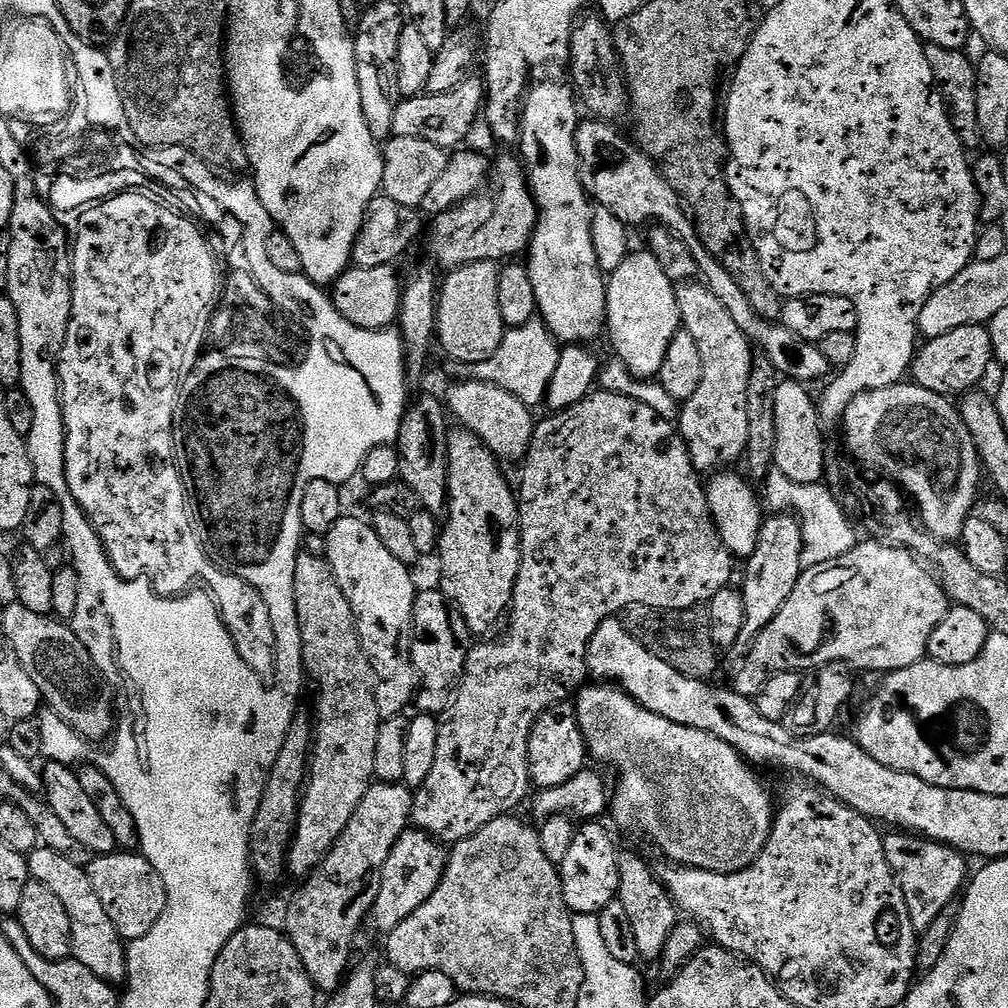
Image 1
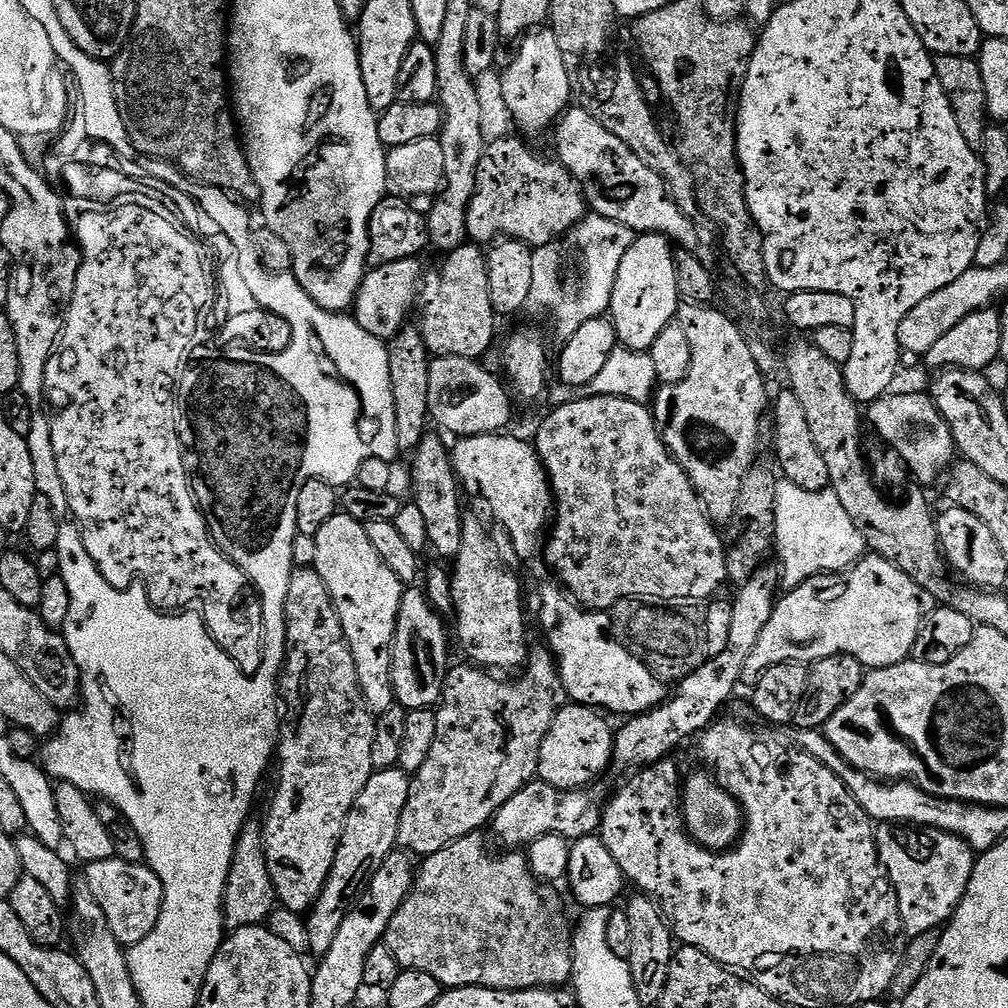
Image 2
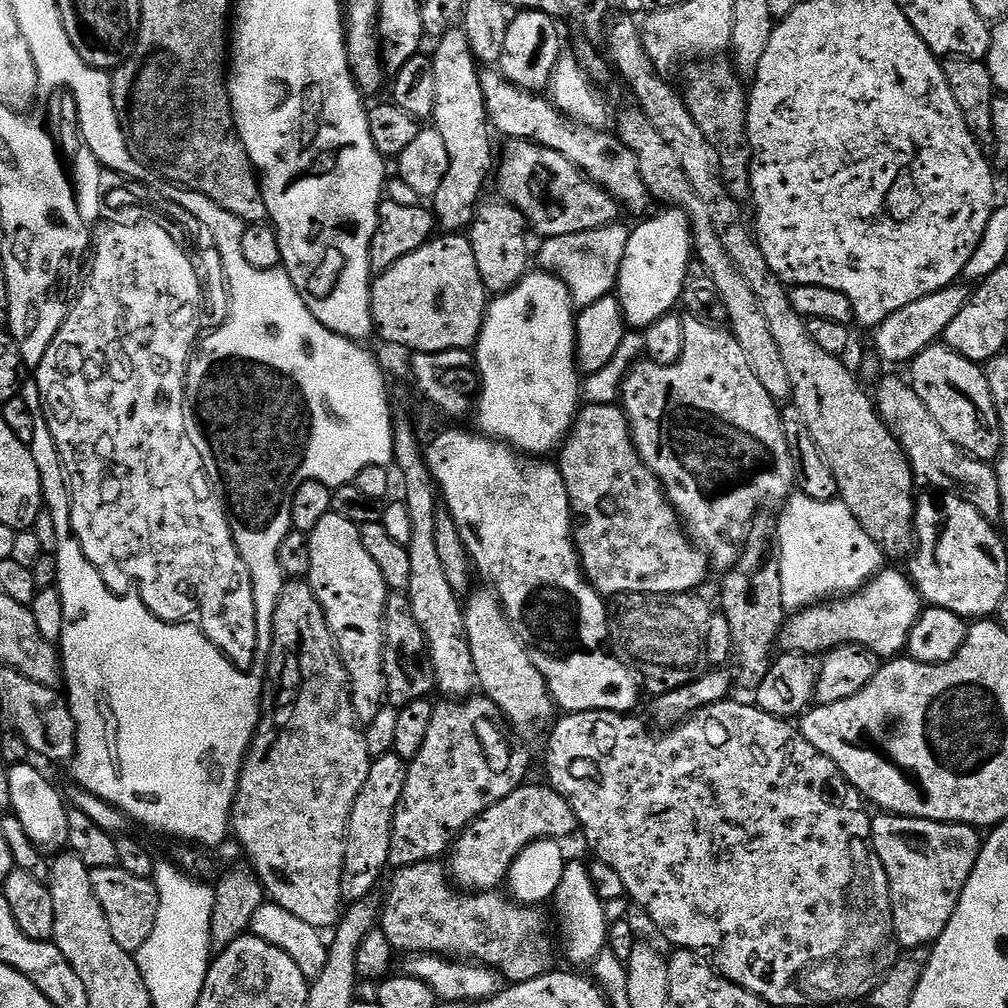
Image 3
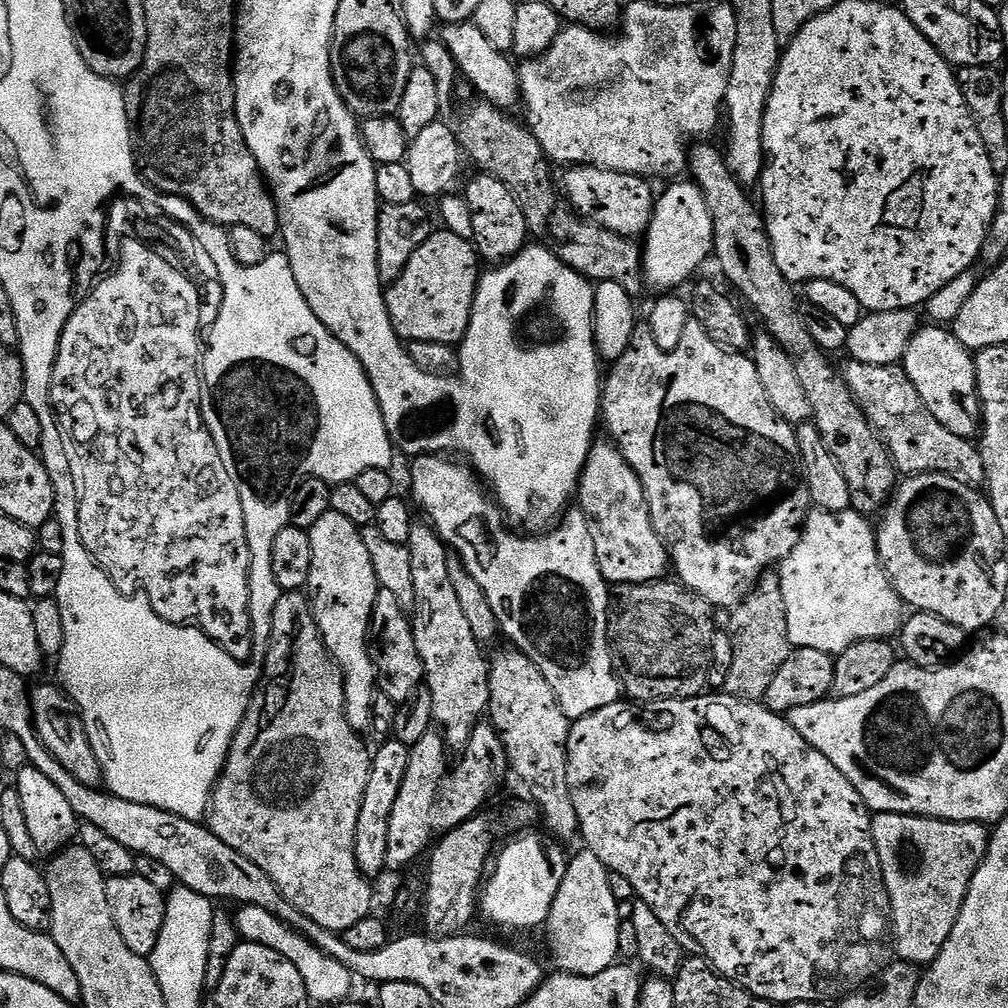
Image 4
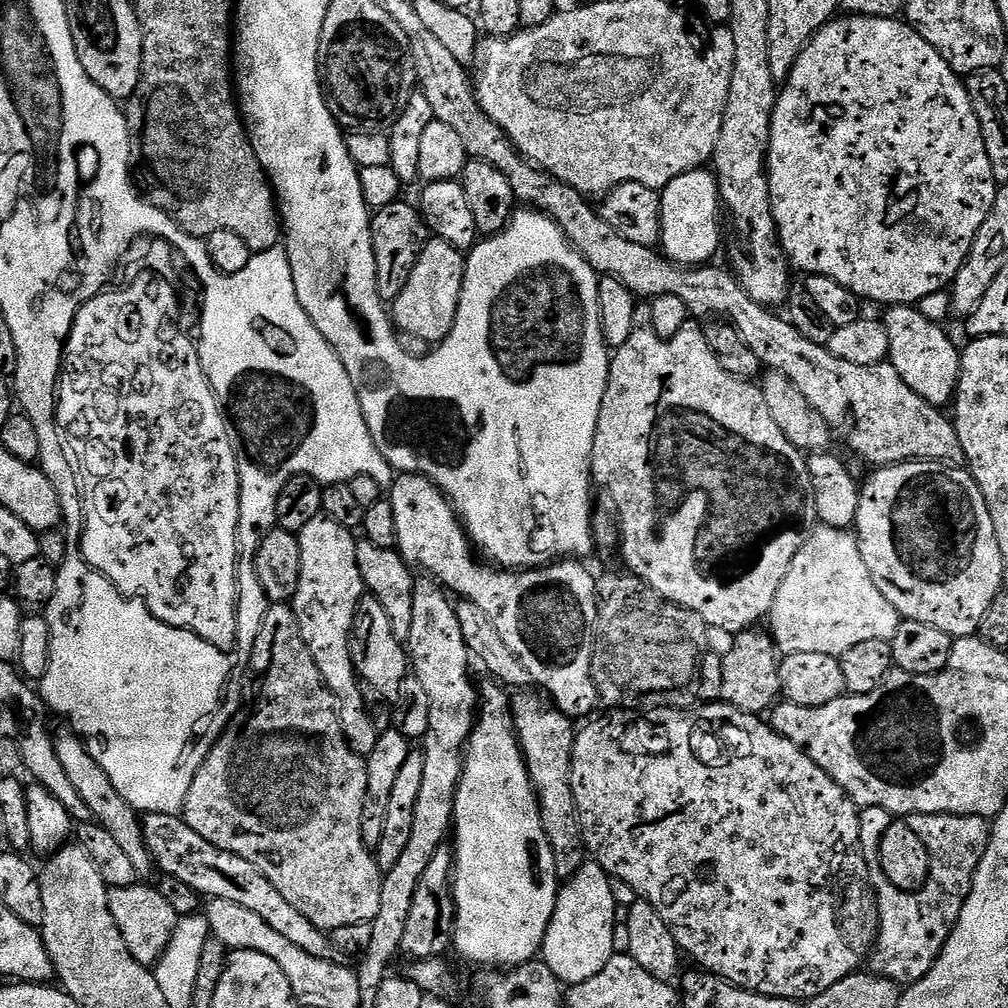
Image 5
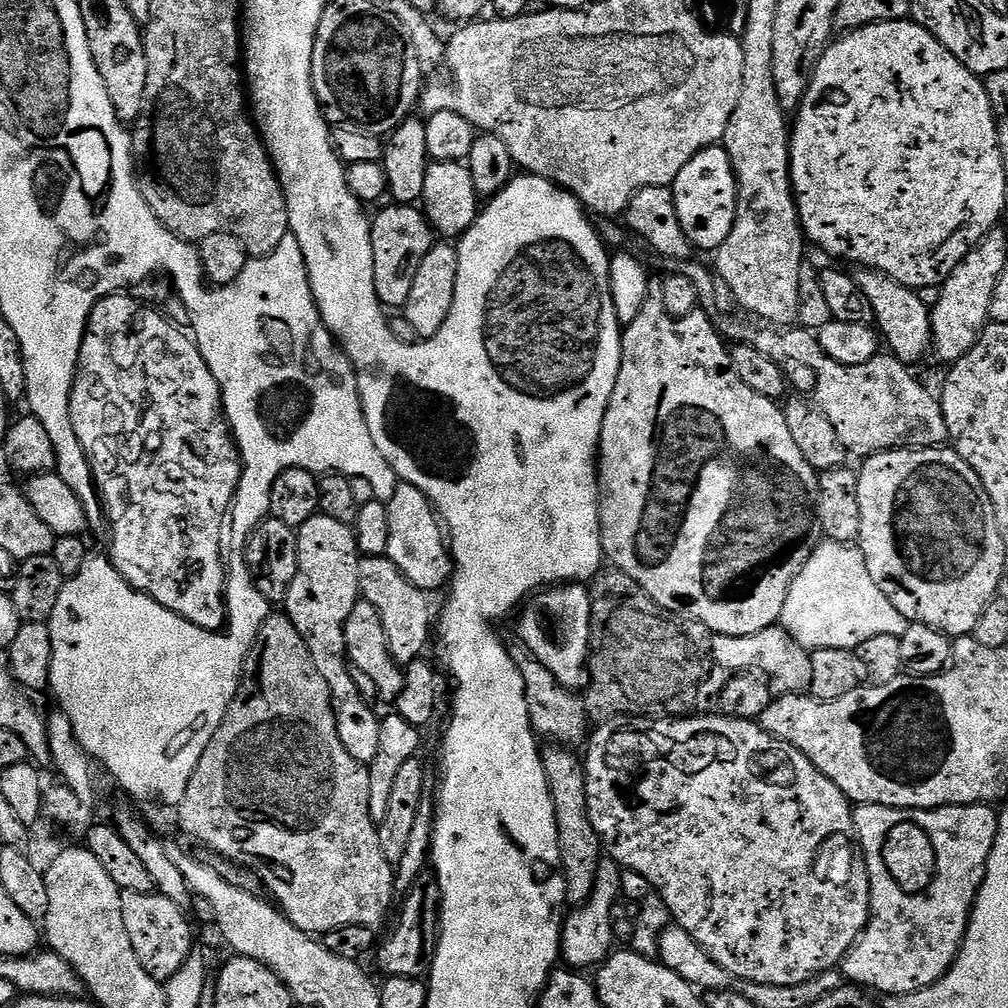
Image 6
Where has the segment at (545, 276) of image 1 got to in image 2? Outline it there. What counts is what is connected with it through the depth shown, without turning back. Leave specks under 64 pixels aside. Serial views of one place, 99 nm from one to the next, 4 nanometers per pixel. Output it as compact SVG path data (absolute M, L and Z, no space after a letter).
M551 27L533 28L519 37L517 44L520 45L516 48L516 57L502 72L503 97L513 125L520 127L525 137L540 136L548 127L549 131L573 103L570 74L566 74L566 62L562 62L562 50L558 50L558 38L554 38Z

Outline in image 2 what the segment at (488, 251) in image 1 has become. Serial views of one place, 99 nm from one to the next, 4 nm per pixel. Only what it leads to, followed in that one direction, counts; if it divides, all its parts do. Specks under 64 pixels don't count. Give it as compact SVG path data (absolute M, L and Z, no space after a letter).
M511 134L504 138L498 139L496 142L485 144L484 146L484 157L480 163L478 178L476 179L476 193L474 194L472 201L470 202L470 206L468 207L468 240L477 246L491 246L505 239L520 240L524 244L527 244L531 249L546 247L547 244L553 243L553 241L558 238L555 236L564 236L566 234L568 236L586 215L584 191L579 182L572 176L572 173L565 169L563 164L561 164L556 158L547 160L547 158L544 156L535 156L535 154L532 153L531 146L528 144L523 144L523 142L528 143L521 139L519 135Z

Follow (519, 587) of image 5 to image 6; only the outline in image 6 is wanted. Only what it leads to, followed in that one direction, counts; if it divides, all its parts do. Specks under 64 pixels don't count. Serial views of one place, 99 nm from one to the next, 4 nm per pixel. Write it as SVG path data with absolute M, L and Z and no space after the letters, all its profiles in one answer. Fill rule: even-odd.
M397 483L394 498L387 502L390 518L390 546L387 557L402 570L402 574L414 586L426 594L432 594L435 588L445 587L446 581L454 571L452 553L446 543L446 532L438 519L438 513L432 502L414 486ZM580 582L549 586L535 593L523 605L519 616L519 643L525 644L534 658L538 658L538 662L562 682L562 686L583 689L588 683L586 665L588 650L592 647L592 597L589 589Z

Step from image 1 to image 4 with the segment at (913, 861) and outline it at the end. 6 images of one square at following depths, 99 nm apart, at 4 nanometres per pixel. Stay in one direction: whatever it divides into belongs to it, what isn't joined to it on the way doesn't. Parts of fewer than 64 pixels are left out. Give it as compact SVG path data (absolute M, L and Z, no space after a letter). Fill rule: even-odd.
M901 812L873 815L872 841L878 850L878 862L882 866L884 885L890 898L890 932L894 937L894 952L899 959L917 966L927 966L936 961L942 946L946 946L946 938L950 938L950 930L954 930L954 922L958 922L970 882L988 852L989 839L989 829L978 822L934 820L931 816L907 816ZM911 848L916 855L916 872L904 868L904 859Z

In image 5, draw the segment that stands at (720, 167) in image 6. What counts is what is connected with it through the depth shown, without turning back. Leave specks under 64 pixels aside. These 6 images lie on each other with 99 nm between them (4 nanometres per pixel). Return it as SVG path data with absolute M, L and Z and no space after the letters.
M696 168L692 172L687 172L678 178L674 178L674 182L667 184L662 189L660 204L663 206L662 224L664 226L664 234L662 237L662 251L664 255L670 257L671 260L678 261L679 264L707 265L711 261L708 259L720 248L720 208L722 212L722 197L720 195L719 179L711 171L704 168Z

